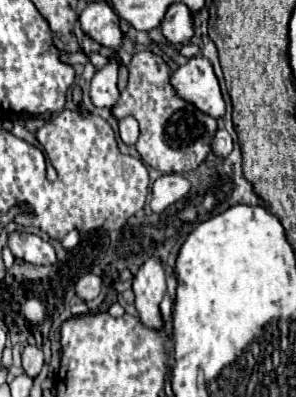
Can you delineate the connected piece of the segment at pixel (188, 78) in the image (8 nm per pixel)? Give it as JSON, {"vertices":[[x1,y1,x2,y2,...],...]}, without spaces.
{"vertices":[[194,56,184,66,174,70,170,84,182,100,194,104,204,114,216,120,224,116,224,98,218,80,212,64,204,56]]}

